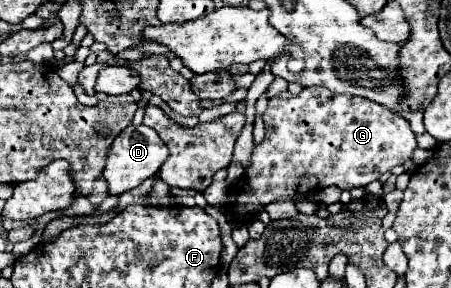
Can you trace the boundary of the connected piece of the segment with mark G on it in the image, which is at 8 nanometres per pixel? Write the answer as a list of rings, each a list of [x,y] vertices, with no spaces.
[[[307,87],[299,95],[281,93],[271,97],[263,119],[267,129],[265,139],[253,147],[251,163],[245,169],[245,177],[229,187],[229,199],[225,203],[225,211],[229,211],[231,215],[235,209],[239,223],[253,221],[257,213],[261,213],[269,203],[301,201],[301,197],[297,199],[295,193],[306,196],[312,191],[331,185],[337,185],[339,189],[367,187],[371,181],[379,179],[381,173],[391,171],[395,165],[403,165],[417,147],[415,135],[411,133],[411,127],[403,117],[363,97],[331,95],[323,87]]]

